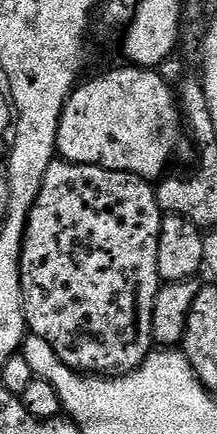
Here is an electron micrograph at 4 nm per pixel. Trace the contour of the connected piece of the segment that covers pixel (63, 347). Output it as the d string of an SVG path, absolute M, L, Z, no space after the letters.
M60 158L54 159L53 164L47 166L39 198L35 198L35 206L31 206L31 214L25 227L21 251L21 305L26 329L32 335L43 338L43 342L47 342L47 346L51 346L51 350L59 354L59 358L67 367L94 376L125 376L129 372L134 372L148 358L149 353L154 351L151 314L155 310L157 292L163 283L159 274L159 234L162 219L163 209L157 202L157 189L142 176L107 170L94 164L72 164L71 161Z

